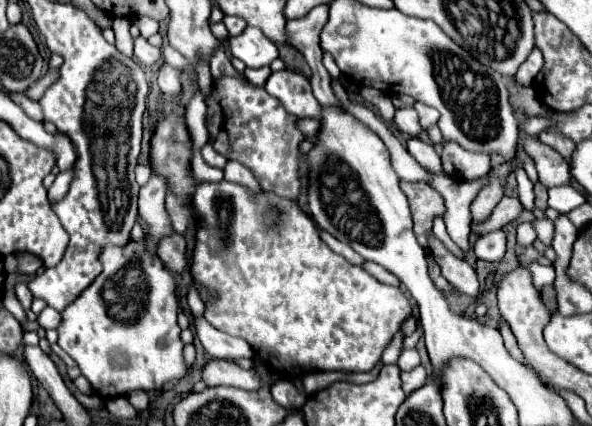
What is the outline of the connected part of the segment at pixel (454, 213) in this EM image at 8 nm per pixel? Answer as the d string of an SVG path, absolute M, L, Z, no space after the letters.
M502 163L490 171L490 175L476 181L458 181L449 175L433 175L430 185L436 189L446 201L446 229L450 239L462 249L470 249L470 203L478 195L482 187L490 183L490 179L504 179L512 171L512 163Z

